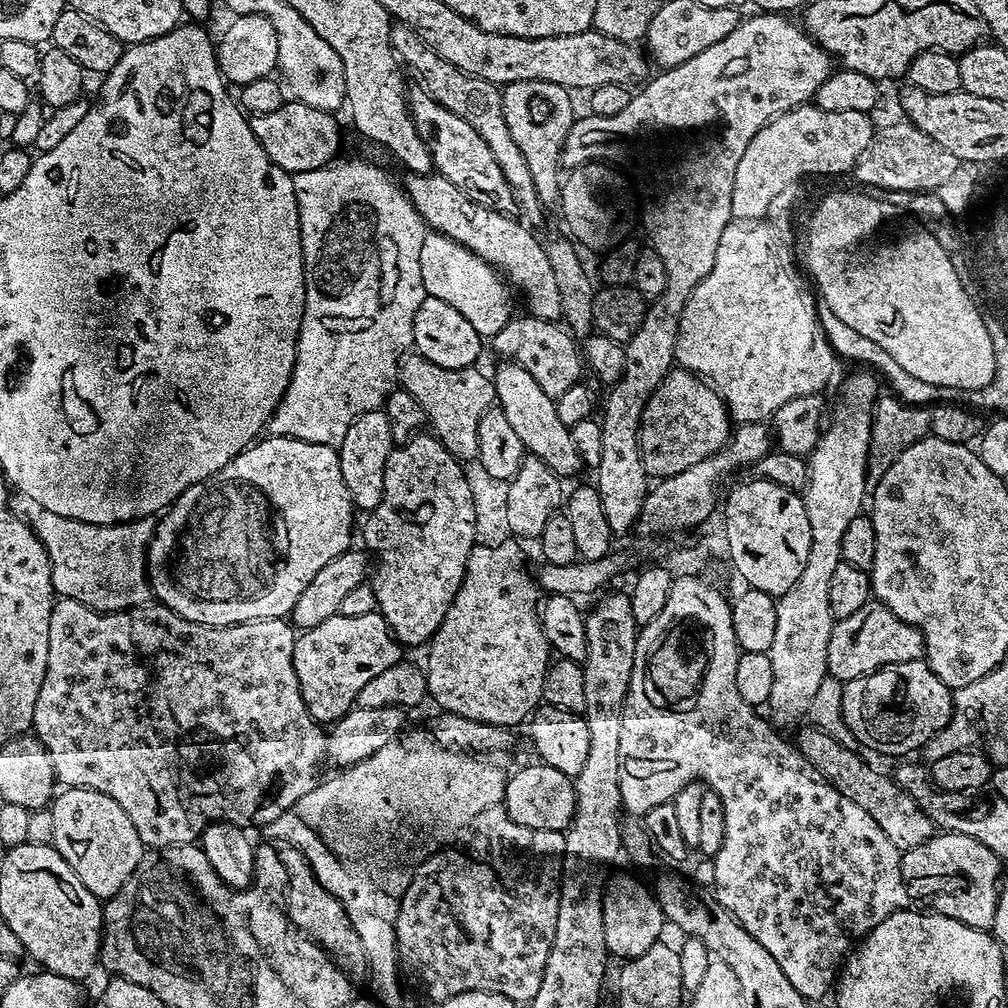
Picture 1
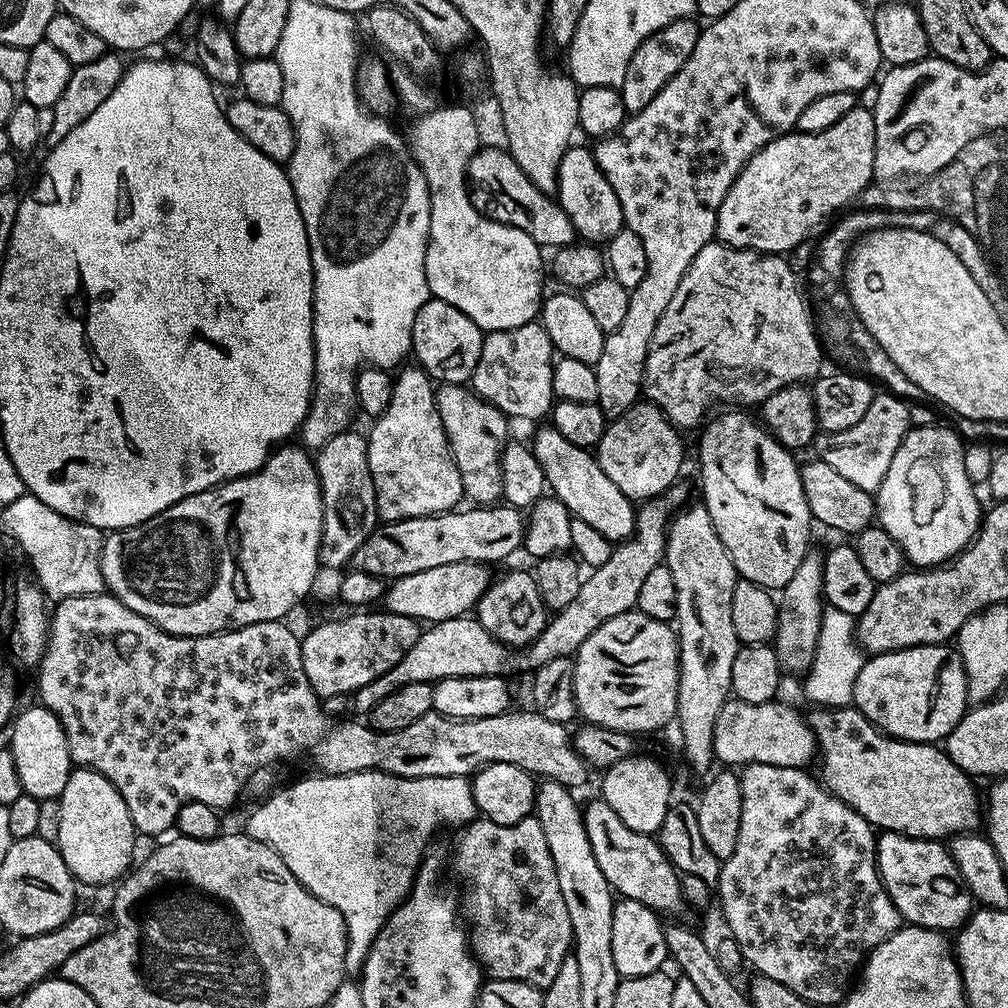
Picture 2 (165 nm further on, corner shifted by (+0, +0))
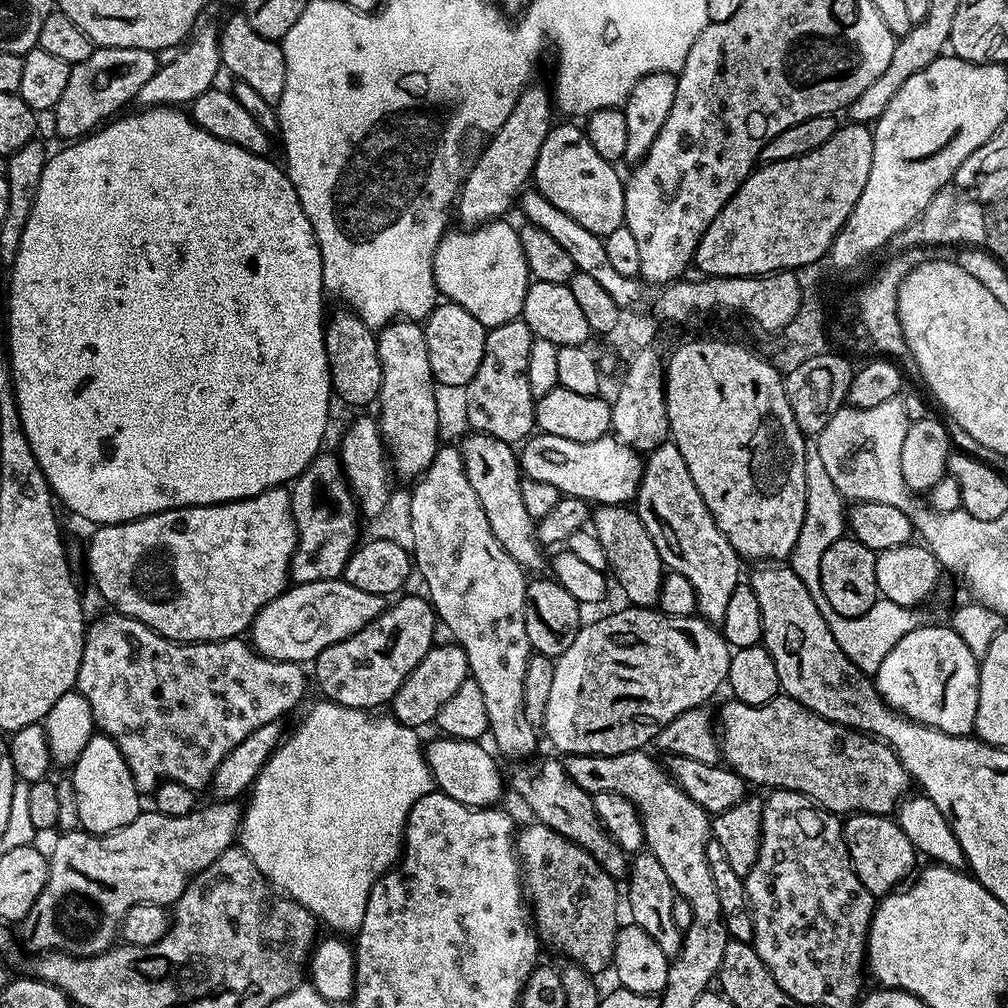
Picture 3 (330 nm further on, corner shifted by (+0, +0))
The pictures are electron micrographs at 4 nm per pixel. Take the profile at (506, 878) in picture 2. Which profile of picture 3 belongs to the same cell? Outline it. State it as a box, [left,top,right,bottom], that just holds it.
[515,822,617,973]

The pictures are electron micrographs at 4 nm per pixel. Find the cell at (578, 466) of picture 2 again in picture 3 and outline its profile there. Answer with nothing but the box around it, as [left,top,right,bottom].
[590,504,666,608]

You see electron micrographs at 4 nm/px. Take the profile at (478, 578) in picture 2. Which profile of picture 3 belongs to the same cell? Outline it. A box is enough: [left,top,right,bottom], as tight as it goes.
[250,578,385,665]

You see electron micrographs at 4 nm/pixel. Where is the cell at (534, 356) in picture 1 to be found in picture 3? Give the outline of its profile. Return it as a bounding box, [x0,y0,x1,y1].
[462,318,536,446]

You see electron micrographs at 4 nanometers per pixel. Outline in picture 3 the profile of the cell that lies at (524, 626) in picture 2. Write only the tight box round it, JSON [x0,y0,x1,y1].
[408,447,538,762]

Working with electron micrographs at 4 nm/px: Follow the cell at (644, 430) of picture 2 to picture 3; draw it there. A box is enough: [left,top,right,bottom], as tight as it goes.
[518,434,644,506]

